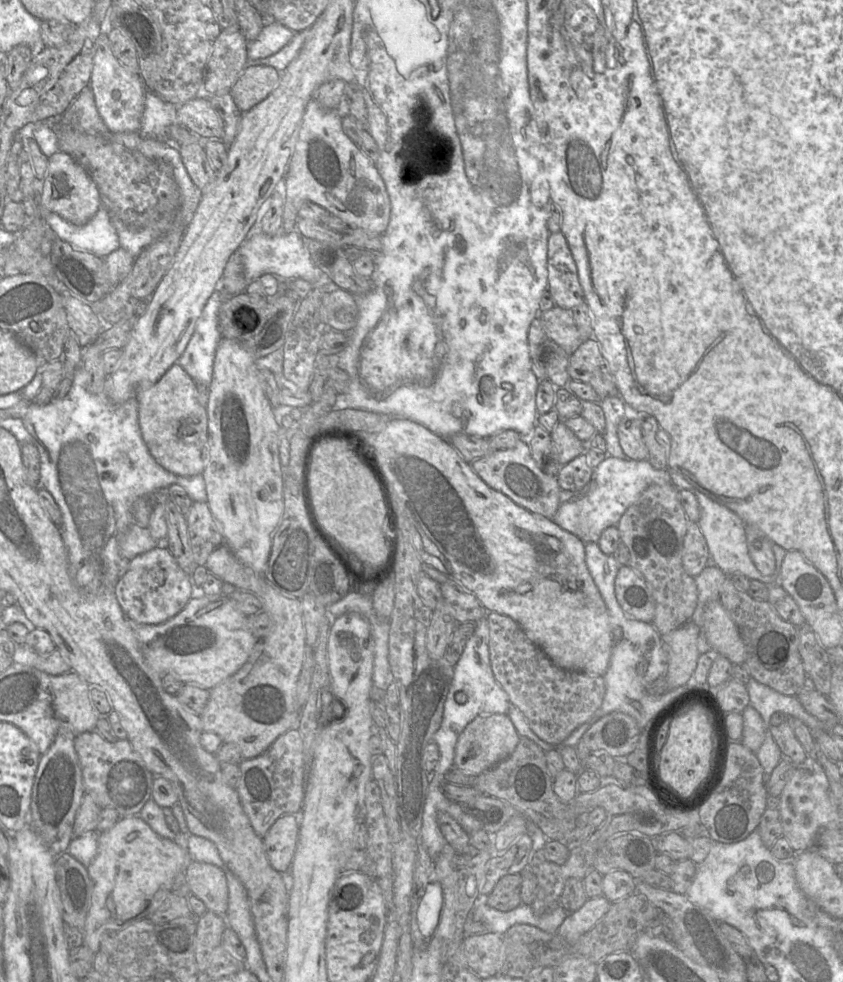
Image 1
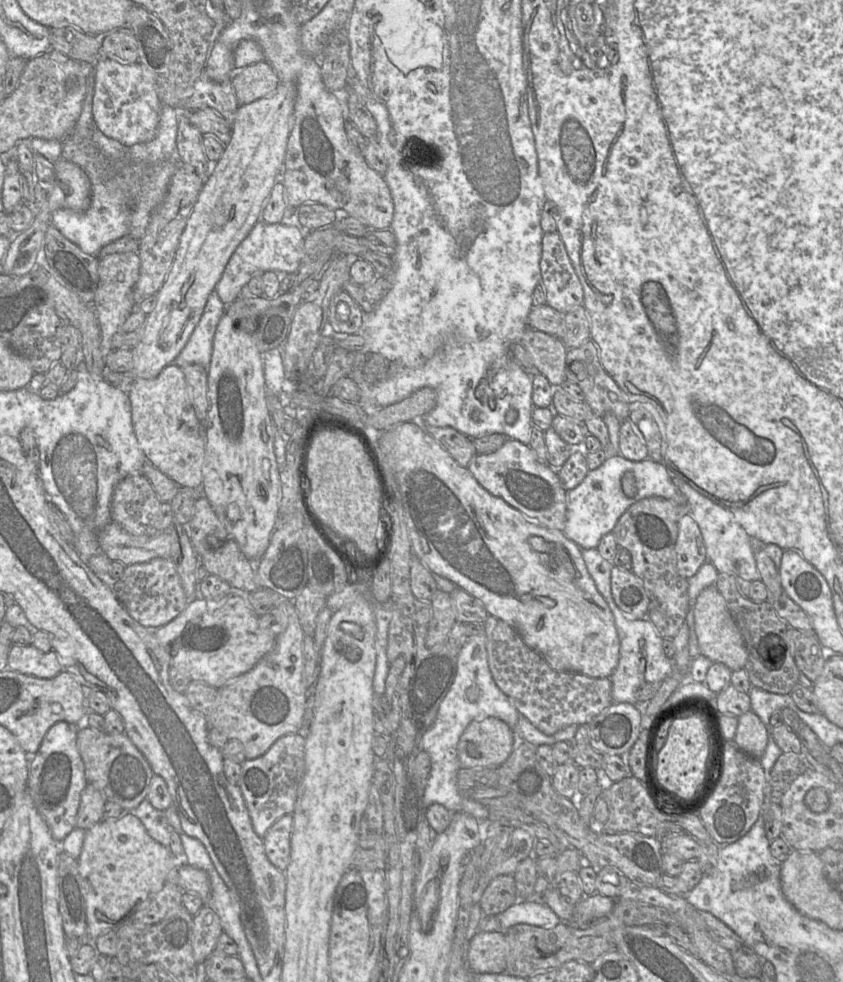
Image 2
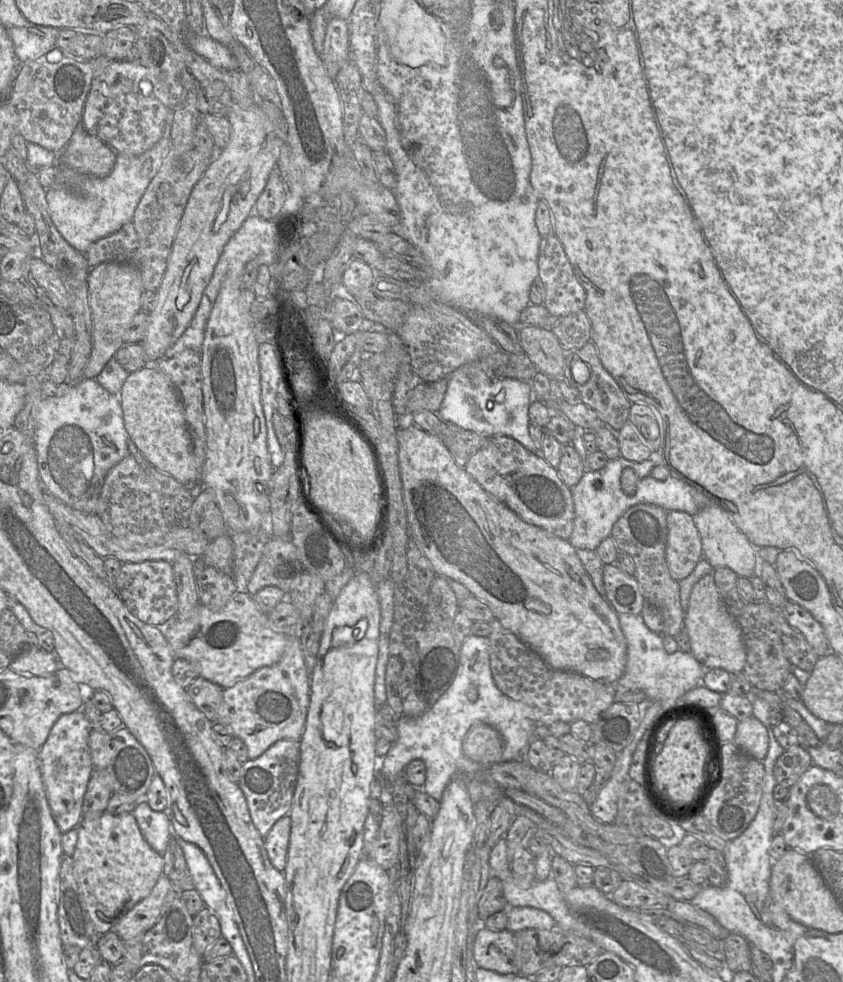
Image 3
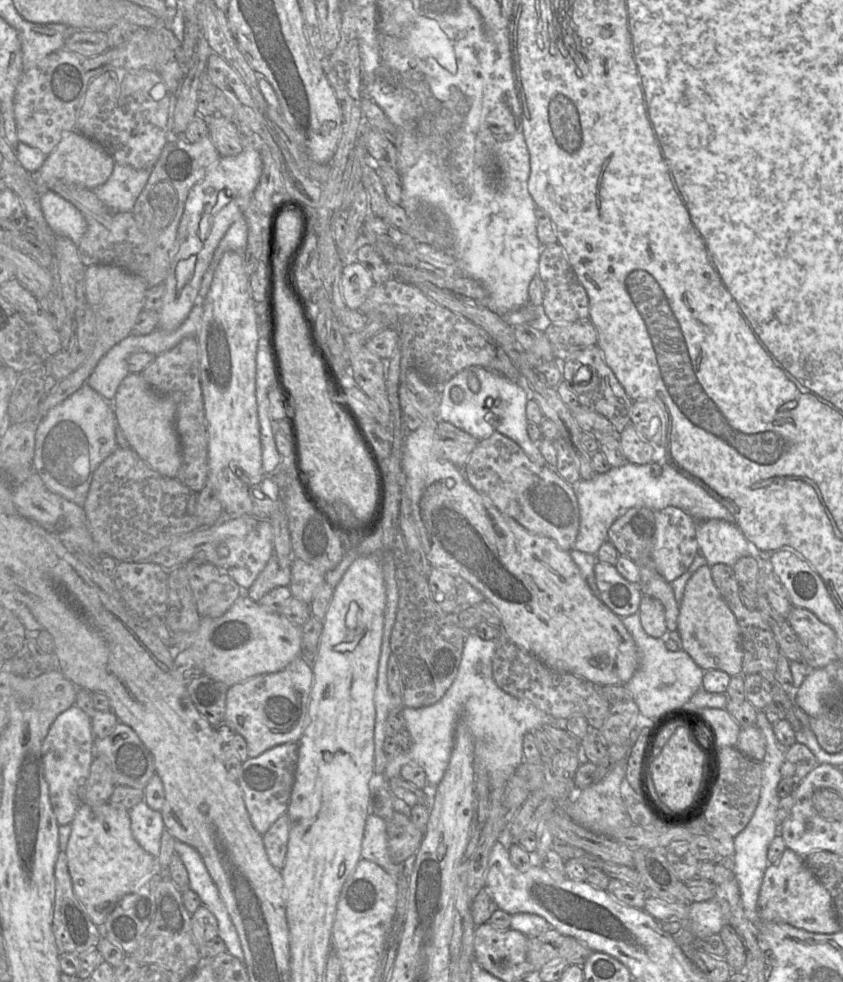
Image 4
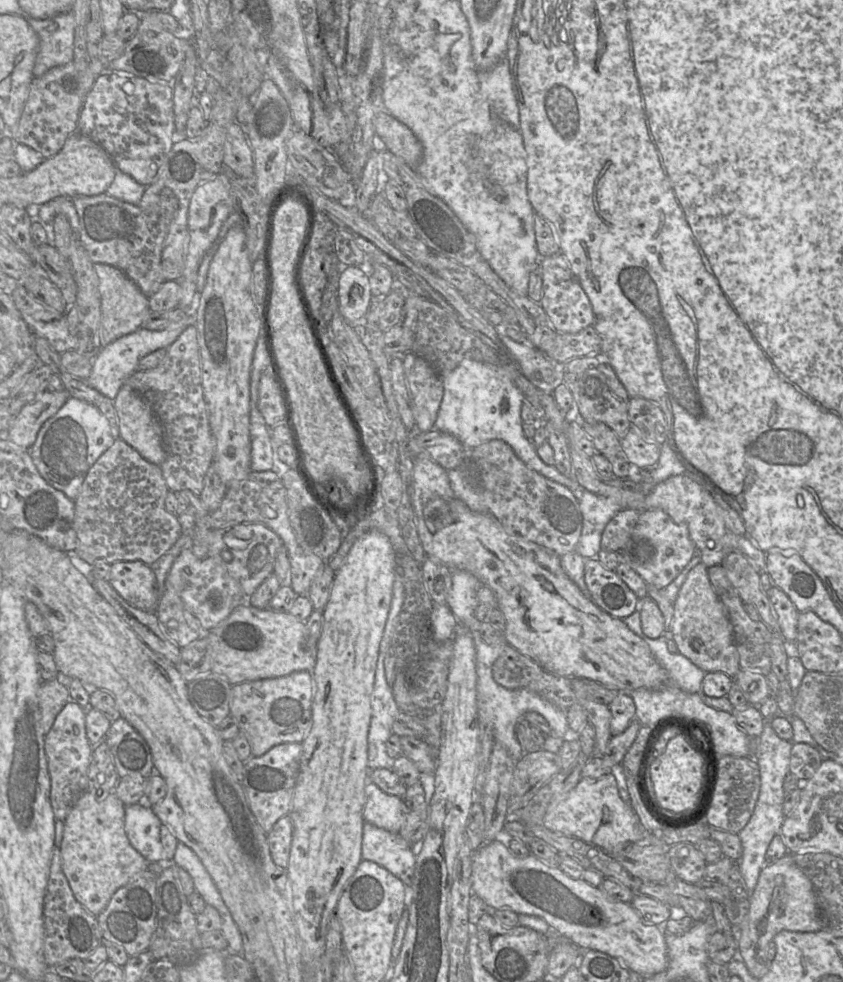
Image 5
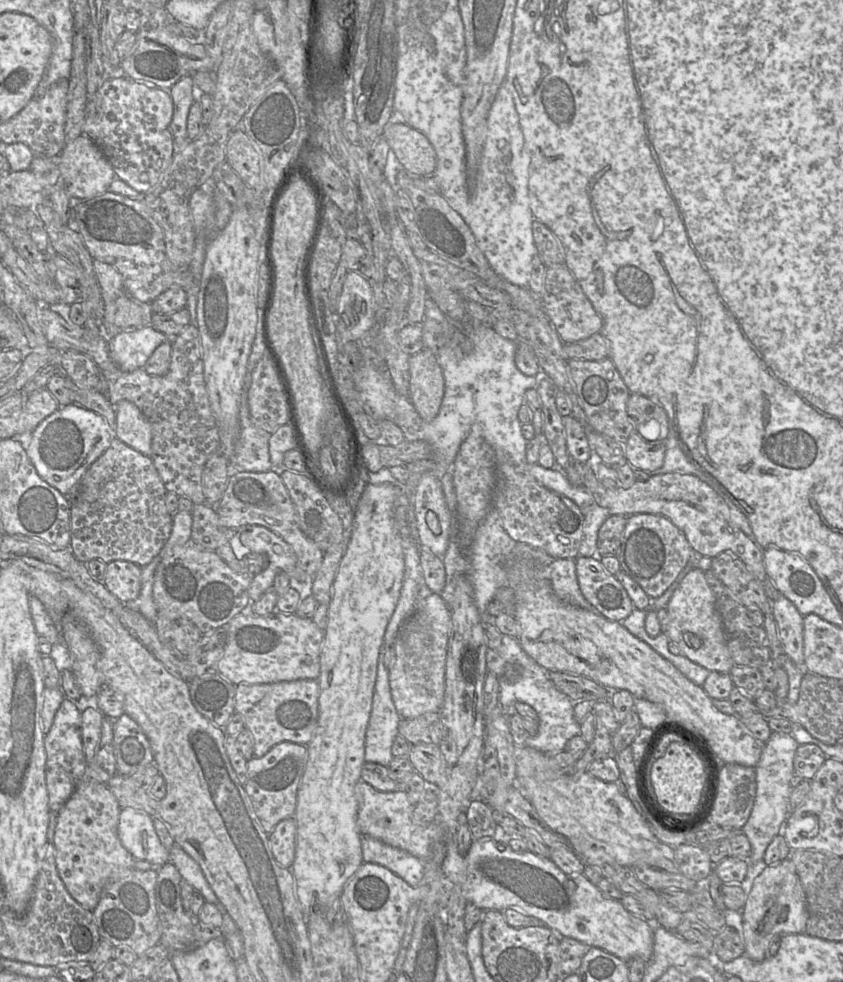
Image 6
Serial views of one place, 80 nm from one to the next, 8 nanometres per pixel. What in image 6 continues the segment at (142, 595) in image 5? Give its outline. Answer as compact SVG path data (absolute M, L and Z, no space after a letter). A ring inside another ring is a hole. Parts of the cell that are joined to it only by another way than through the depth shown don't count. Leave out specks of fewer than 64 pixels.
M125 560L111 561L106 565L103 583L119 601L132 606L141 589L141 567Z

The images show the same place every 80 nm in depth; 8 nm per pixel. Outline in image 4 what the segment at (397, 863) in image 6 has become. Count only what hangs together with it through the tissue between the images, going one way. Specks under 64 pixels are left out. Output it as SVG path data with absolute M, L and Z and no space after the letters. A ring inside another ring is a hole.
M369 812L363 833L361 858L370 860L393 877L402 873L402 864L396 864L390 857L385 820Z

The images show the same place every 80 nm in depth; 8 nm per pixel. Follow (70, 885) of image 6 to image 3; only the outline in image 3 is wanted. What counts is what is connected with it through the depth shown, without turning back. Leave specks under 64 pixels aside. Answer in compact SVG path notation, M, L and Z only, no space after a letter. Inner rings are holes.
M104 812L94 820L82 819L78 825L78 839L71 857L73 875L87 913L99 935L111 931L116 922L150 894L159 877L163 875L162 854L154 851L144 839L131 812L119 815Z

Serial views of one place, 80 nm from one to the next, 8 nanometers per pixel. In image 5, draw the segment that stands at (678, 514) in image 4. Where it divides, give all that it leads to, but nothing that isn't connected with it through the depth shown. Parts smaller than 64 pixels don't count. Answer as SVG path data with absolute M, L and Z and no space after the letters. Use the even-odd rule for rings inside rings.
M662 510L642 511L620 561L632 568L647 584L664 589L695 556L695 545L685 525L676 523Z

